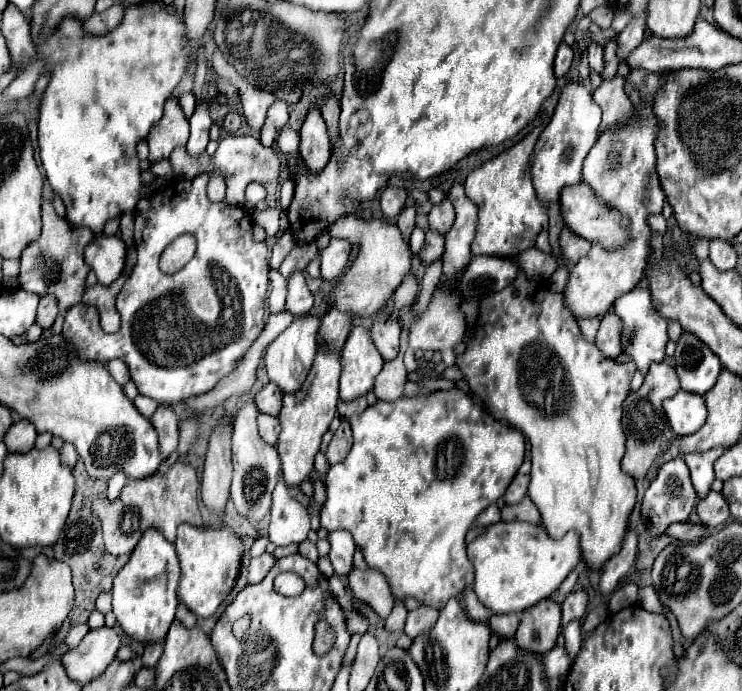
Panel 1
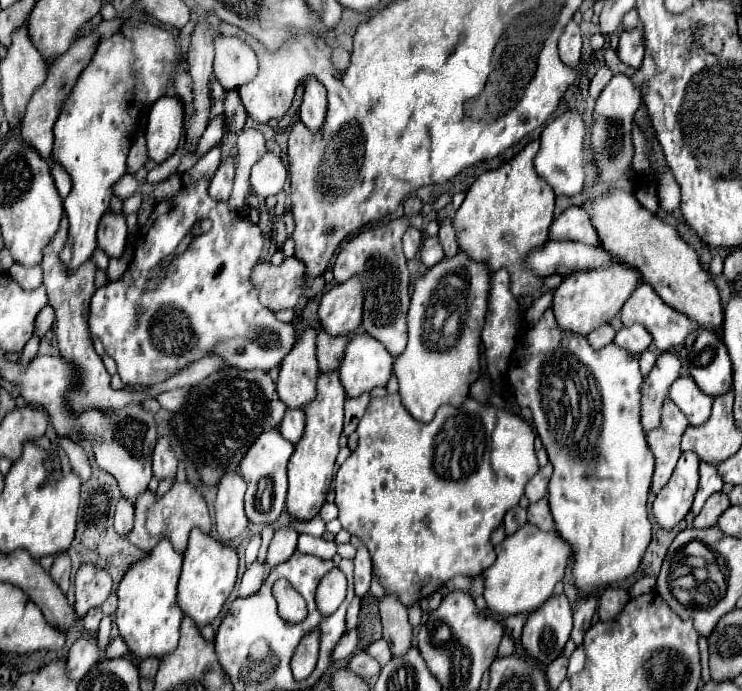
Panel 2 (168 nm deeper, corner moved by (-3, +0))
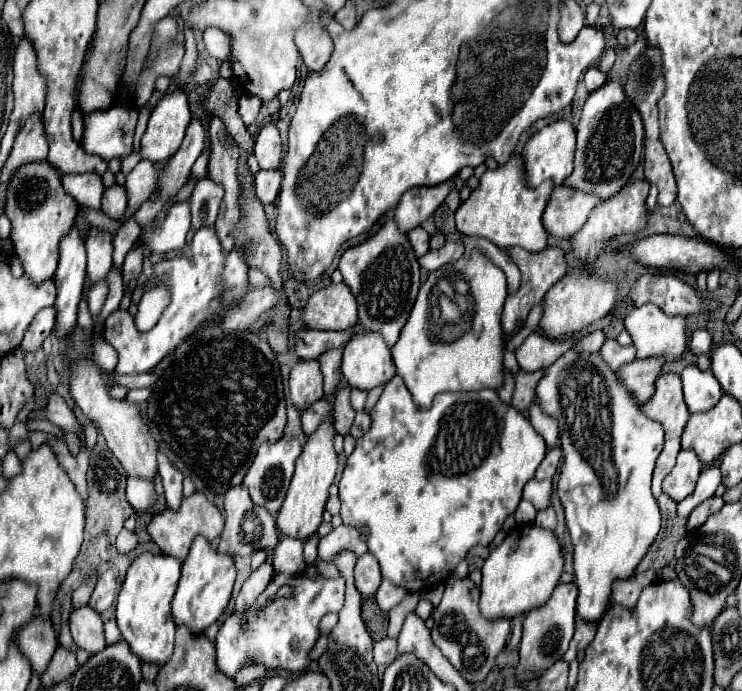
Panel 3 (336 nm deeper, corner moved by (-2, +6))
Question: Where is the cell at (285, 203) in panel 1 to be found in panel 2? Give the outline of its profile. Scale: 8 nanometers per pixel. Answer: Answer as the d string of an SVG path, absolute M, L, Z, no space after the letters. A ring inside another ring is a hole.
M268 152L262 160L258 160L258 164L254 164L250 184L258 198L278 194L284 188L284 182L286 182L286 166L276 154Z

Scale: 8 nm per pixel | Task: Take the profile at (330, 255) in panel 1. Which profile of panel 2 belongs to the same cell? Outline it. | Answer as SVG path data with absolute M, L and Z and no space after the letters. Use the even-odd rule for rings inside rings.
M418 214L408 220L392 220L386 226L360 232L342 244L334 262L336 282L346 282L354 274L360 276L366 292L362 326L370 336L382 342L394 358L398 358L406 348L406 312L410 304L410 274L402 254L400 238L406 228L416 227L421 230L422 224L423 217Z

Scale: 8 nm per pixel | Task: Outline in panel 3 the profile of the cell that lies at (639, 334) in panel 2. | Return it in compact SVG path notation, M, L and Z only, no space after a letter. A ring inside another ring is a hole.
M643 304L635 310L631 310L625 316L625 330L633 338L633 346L637 350L637 358L661 358L663 362L671 364L681 358L681 354L689 346L689 332L687 332L687 318L683 316L667 316L659 306L655 304Z

